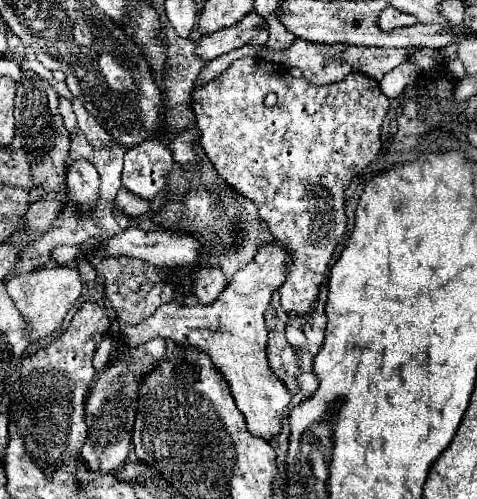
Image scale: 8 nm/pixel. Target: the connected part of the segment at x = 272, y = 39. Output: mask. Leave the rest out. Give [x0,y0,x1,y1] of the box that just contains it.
[267,17,297,49]

